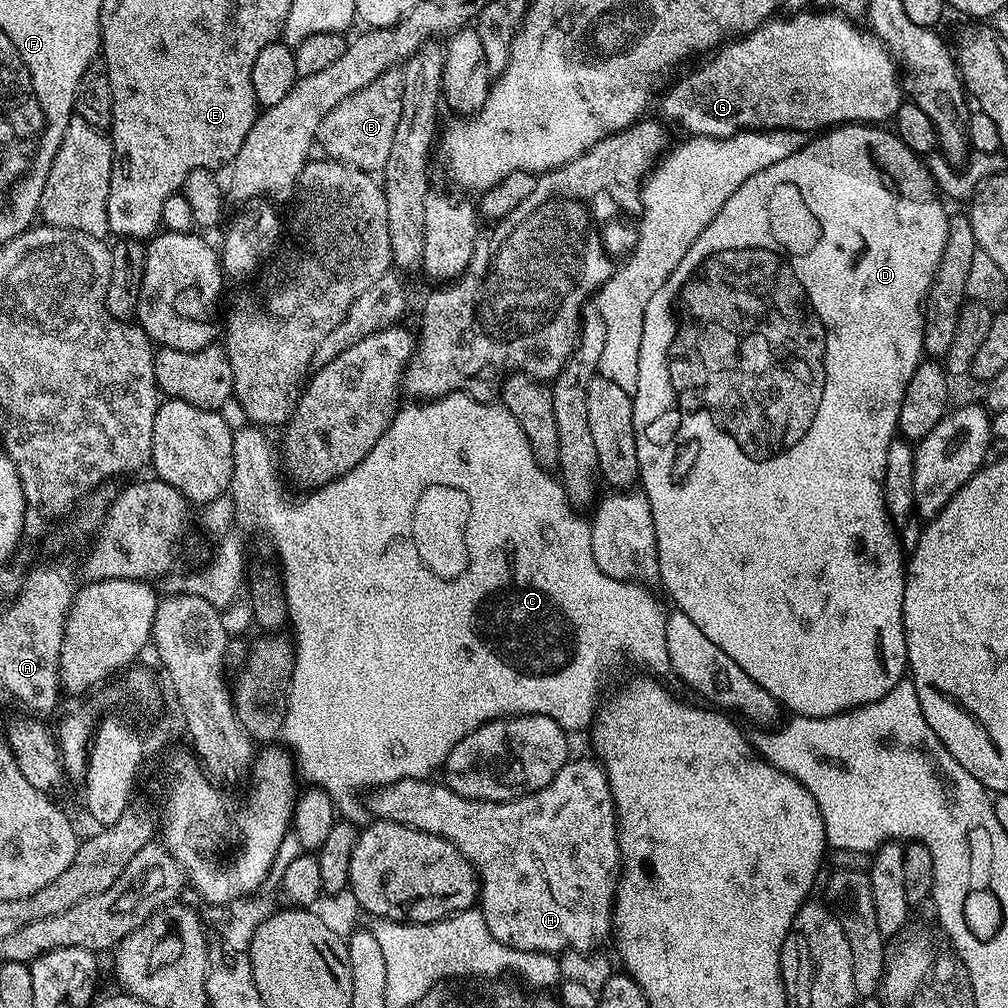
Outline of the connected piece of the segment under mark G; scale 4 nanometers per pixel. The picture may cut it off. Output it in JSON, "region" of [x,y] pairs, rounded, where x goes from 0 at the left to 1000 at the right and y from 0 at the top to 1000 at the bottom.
{"region":[[[807,10],[787,11],[785,13],[786,17],[784,17],[783,20],[763,18],[759,20],[757,24],[751,26],[747,32],[740,32],[737,36],[723,39],[721,42],[715,44],[705,55],[695,59],[693,61],[695,63],[692,64],[684,75],[679,75],[676,79],[669,80],[667,84],[664,82],[662,86],[658,88],[658,91],[660,90],[659,96],[657,96],[658,91],[654,96],[654,99],[656,98],[655,111],[660,115],[658,118],[662,120],[664,124],[676,123],[676,125],[680,127],[680,132],[682,132],[683,135],[707,135],[713,139],[721,135],[727,135],[730,131],[737,131],[739,129],[786,127],[790,131],[806,133],[811,129],[820,129],[826,125],[832,125],[842,121],[884,120],[895,102],[895,96],[893,96],[893,87],[895,91],[895,79],[894,76],[893,79],[889,76],[889,67],[891,71],[891,63],[887,59],[886,53],[882,52],[881,49],[877,47],[876,41],[871,39],[863,30],[858,30],[856,27],[854,27],[855,29],[849,28],[853,26],[850,26],[846,21],[842,20],[841,17],[834,16],[833,13],[824,10],[813,10],[813,13],[806,11]]]}

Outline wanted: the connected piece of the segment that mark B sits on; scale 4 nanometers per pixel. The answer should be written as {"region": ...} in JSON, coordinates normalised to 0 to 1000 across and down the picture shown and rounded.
{"region":[[[396,66],[380,71],[371,81],[367,81],[359,89],[344,95],[335,101],[313,130],[313,143],[321,146],[320,154],[339,163],[348,163],[350,167],[357,167],[360,171],[376,172],[383,165],[383,157],[387,154],[387,144],[391,142],[391,129],[395,125],[395,113],[399,113],[399,71]]]}

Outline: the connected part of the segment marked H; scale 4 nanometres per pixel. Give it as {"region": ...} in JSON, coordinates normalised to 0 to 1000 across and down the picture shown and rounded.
{"region":[[[564,753],[563,758],[554,764],[554,768],[541,782],[533,786],[527,786],[524,790],[515,790],[512,794],[467,794],[450,784],[446,784],[443,778],[434,776],[428,778],[428,773],[420,774],[396,774],[390,778],[374,781],[368,787],[365,794],[365,802],[370,806],[373,813],[389,813],[392,817],[402,817],[404,821],[414,821],[420,825],[426,825],[432,829],[442,831],[457,846],[474,866],[477,876],[474,886],[474,900],[482,911],[482,919],[486,919],[486,927],[494,931],[507,940],[522,942],[523,944],[559,945],[561,942],[591,942],[599,932],[606,930],[609,925],[609,898],[611,895],[611,880],[615,874],[615,827],[613,824],[613,811],[611,801],[605,788],[603,773],[599,767],[598,758],[587,754]]]}

